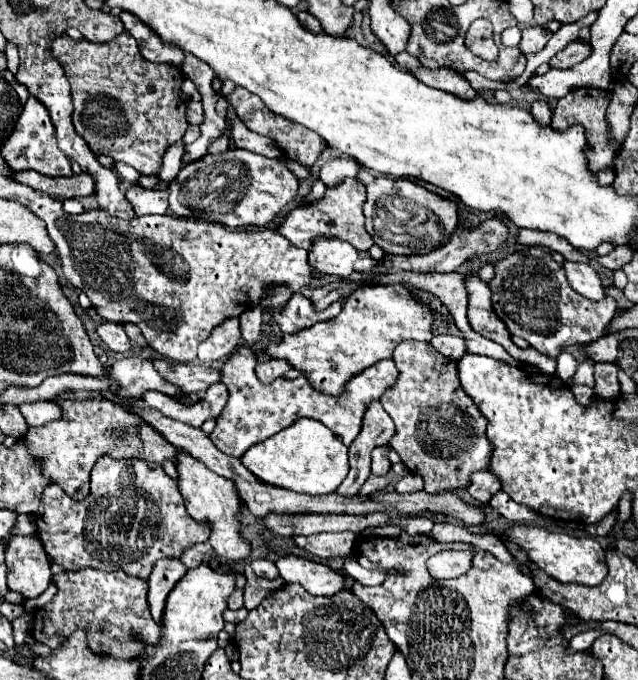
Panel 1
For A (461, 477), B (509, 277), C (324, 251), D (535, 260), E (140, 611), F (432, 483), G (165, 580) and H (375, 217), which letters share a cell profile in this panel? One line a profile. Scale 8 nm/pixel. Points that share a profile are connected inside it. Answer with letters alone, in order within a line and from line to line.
A F
B D
C
E
G
H

